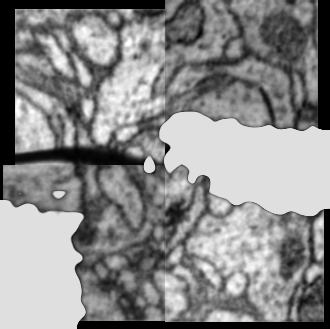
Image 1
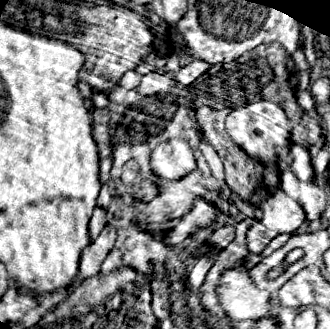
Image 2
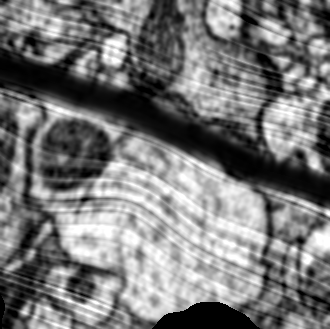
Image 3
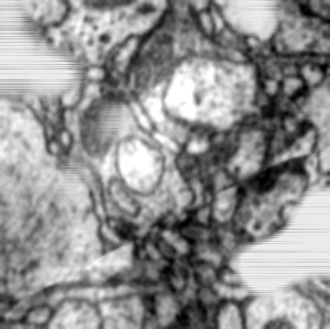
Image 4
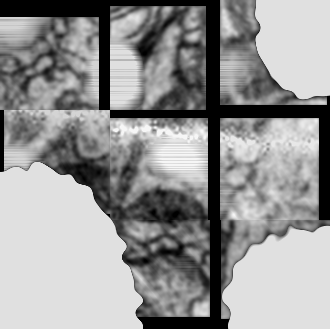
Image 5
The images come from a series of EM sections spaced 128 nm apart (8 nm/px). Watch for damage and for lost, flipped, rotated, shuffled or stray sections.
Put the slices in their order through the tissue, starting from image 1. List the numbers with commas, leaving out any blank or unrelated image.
1, 4, 2, 5, 3

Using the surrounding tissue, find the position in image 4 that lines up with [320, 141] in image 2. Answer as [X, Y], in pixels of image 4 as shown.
[250, 61]

